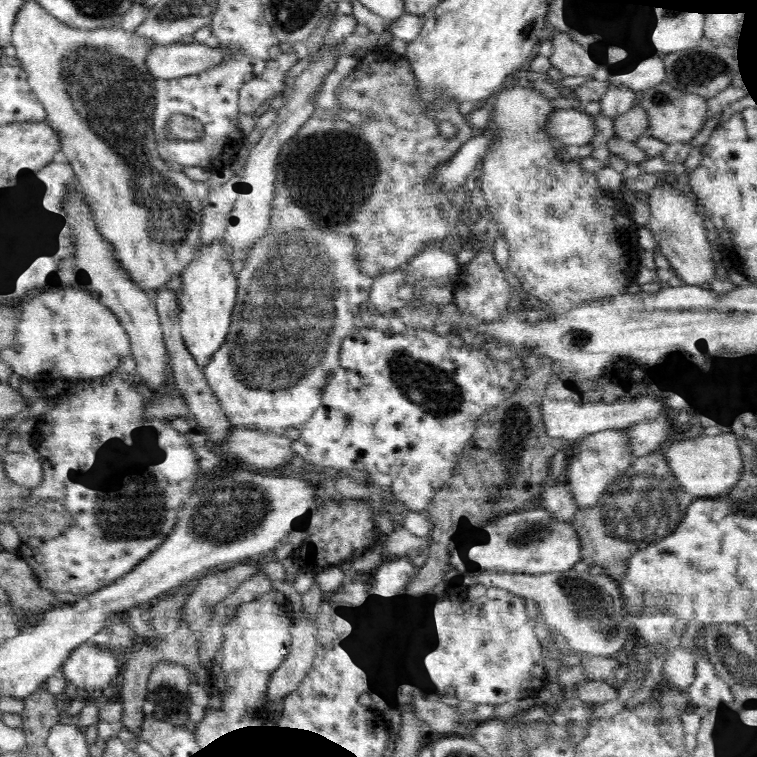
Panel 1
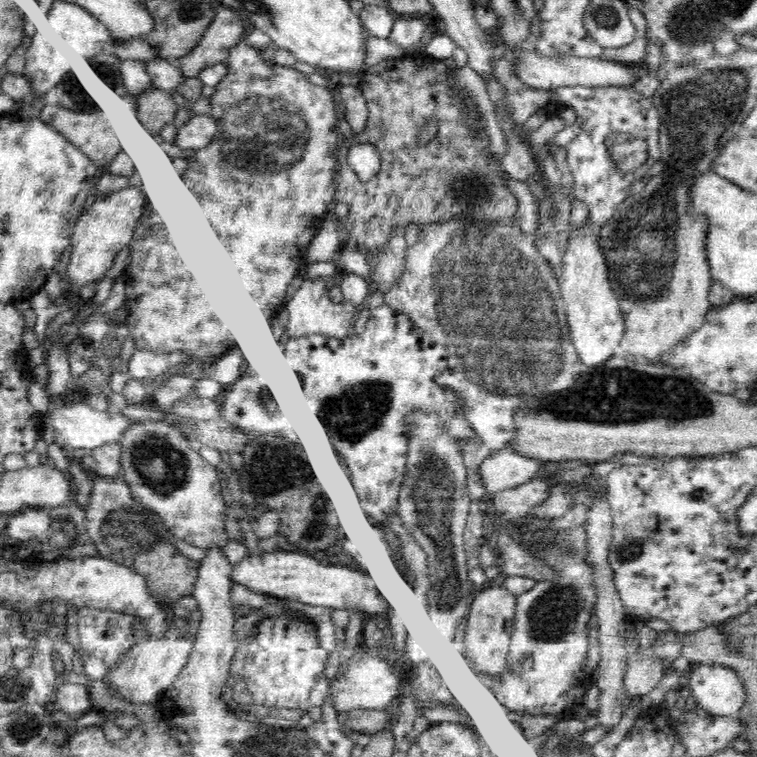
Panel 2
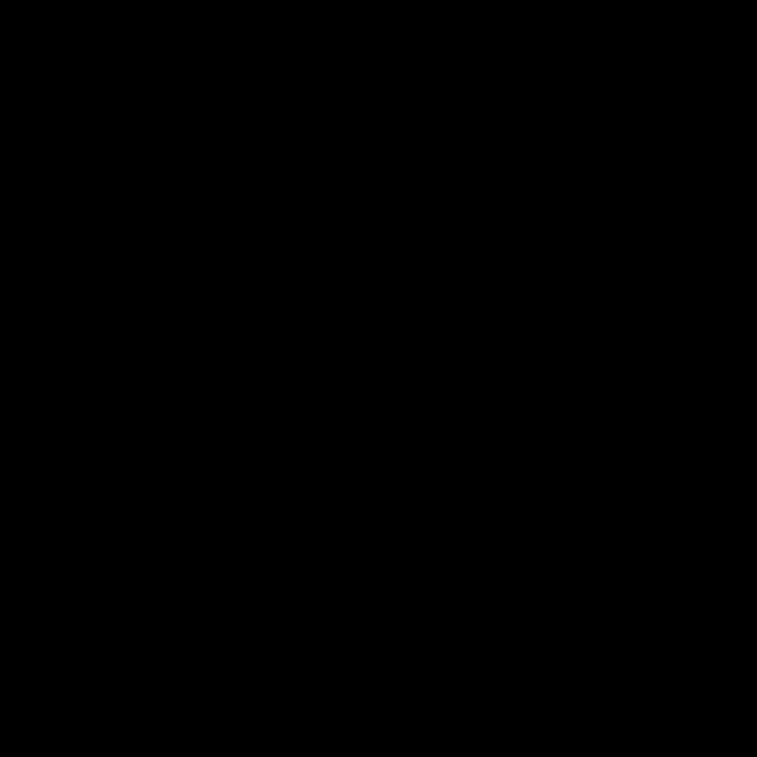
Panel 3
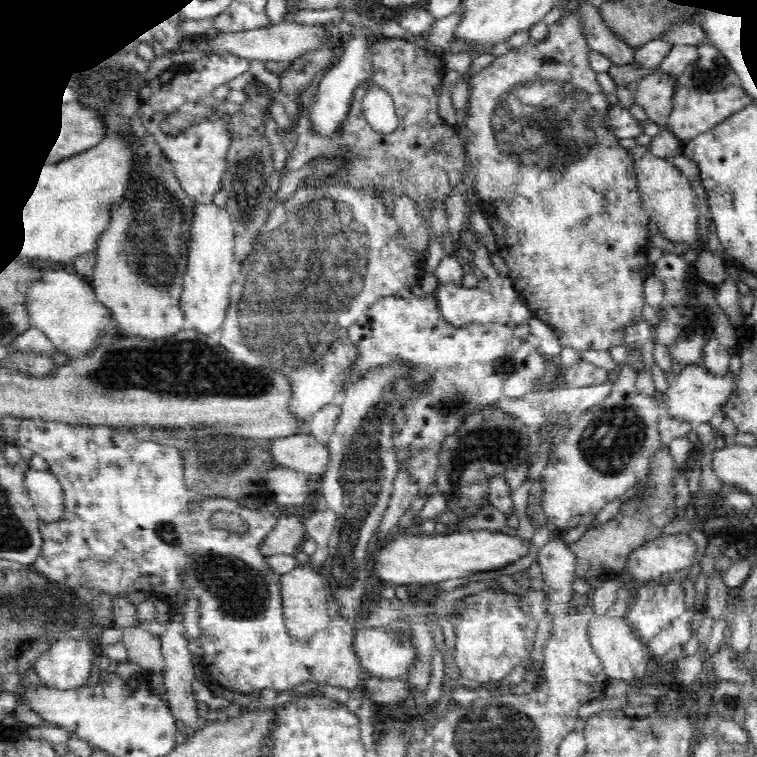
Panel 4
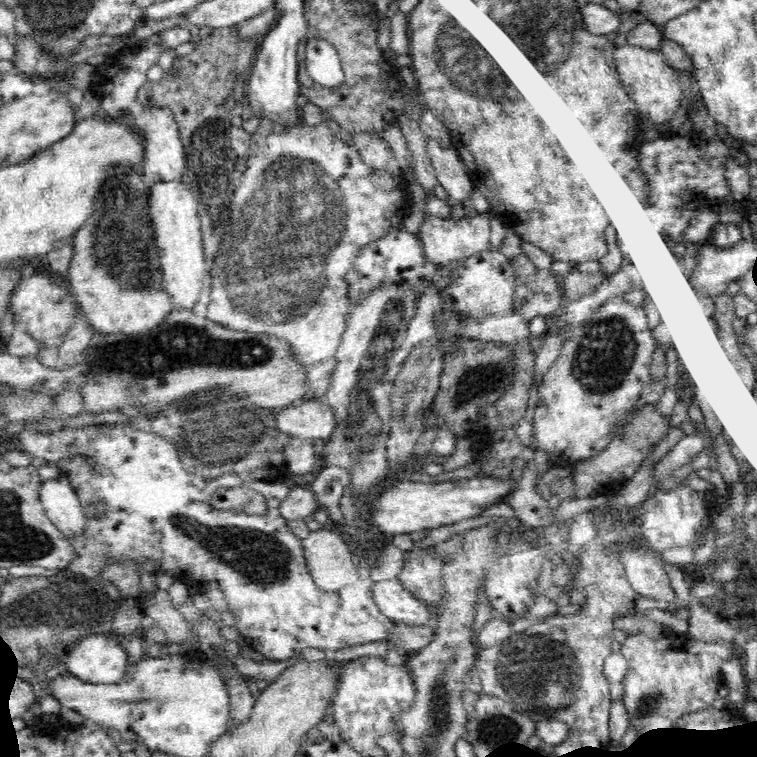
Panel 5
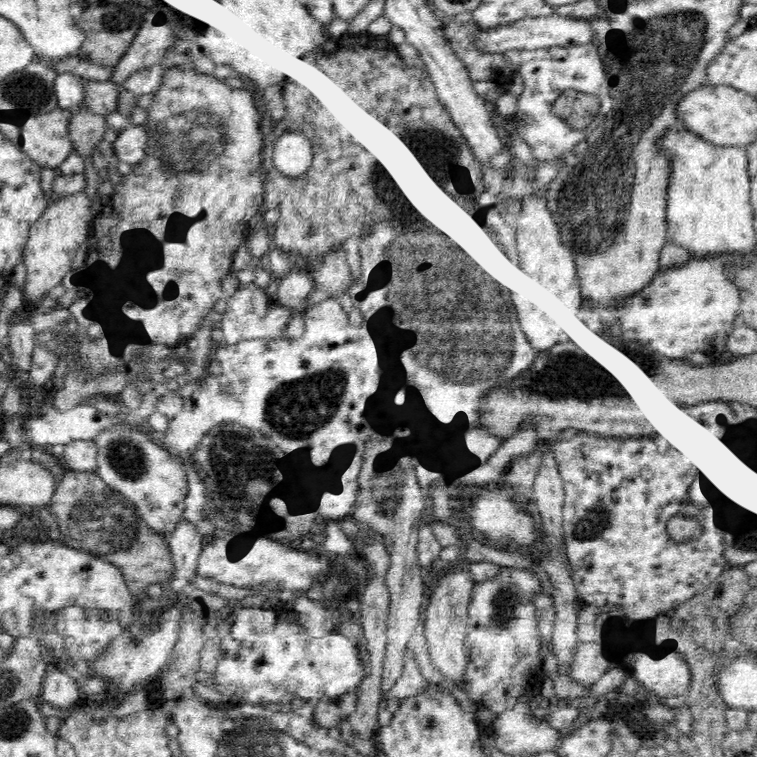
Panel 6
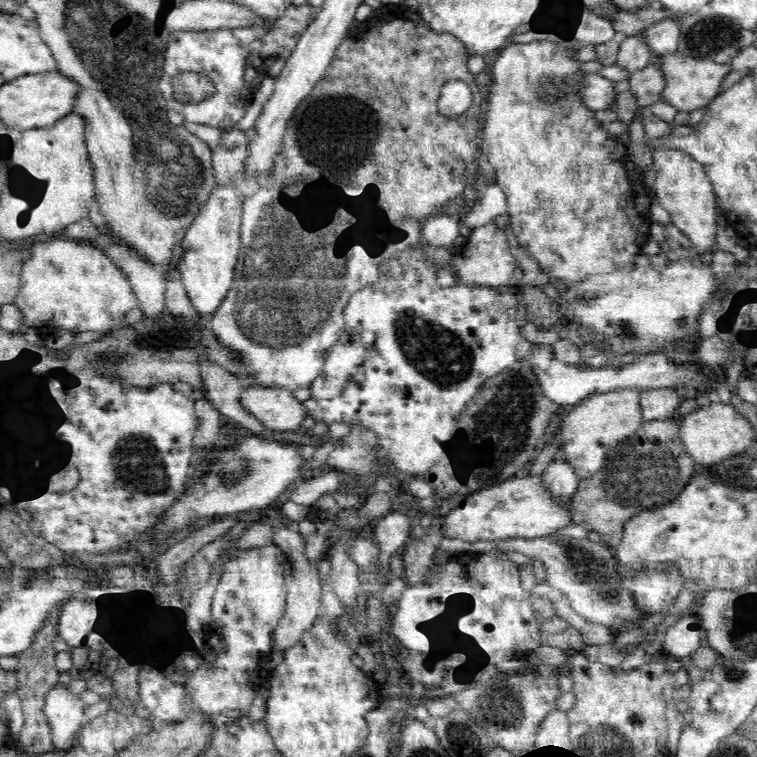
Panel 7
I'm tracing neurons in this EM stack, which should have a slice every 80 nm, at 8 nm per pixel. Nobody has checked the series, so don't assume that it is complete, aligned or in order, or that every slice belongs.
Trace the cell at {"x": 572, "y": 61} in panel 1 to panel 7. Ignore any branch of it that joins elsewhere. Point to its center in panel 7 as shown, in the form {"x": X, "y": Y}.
{"x": 588, "y": 29}

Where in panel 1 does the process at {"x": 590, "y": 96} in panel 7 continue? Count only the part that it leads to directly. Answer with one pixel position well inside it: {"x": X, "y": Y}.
{"x": 572, "y": 128}

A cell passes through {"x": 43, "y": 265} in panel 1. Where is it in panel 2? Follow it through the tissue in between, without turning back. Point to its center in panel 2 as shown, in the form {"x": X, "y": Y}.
{"x": 749, "y": 249}

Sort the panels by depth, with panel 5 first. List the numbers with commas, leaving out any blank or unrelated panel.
5, 4, 2, 6, 7, 1

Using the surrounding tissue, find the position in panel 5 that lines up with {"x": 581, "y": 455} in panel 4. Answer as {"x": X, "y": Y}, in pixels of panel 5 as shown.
{"x": 578, "y": 375}

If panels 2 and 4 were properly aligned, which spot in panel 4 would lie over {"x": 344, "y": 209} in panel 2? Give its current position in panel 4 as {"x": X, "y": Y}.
{"x": 459, "y": 193}

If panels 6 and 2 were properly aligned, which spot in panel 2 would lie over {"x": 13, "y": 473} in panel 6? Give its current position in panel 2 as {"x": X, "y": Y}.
{"x": 42, "y": 475}

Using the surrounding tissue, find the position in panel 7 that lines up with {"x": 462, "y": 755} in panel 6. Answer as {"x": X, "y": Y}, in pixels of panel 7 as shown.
{"x": 283, "y": 705}

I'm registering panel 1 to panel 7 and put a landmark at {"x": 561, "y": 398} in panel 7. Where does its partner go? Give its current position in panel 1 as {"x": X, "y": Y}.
{"x": 558, "y": 433}

